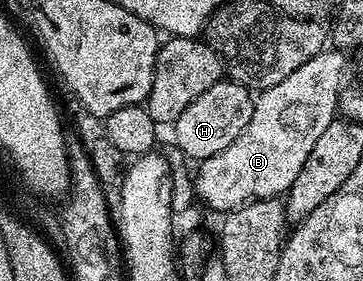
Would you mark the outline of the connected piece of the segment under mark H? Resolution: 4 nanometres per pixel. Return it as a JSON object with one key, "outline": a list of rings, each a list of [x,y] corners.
{"outline":[[[221,80],[214,84],[214,88],[206,88],[198,100],[186,104],[186,112],[178,116],[174,124],[176,130],[176,146],[188,158],[203,160],[210,156],[218,156],[222,148],[230,148],[238,136],[250,124],[250,120],[256,111],[253,91],[241,82]]]}

